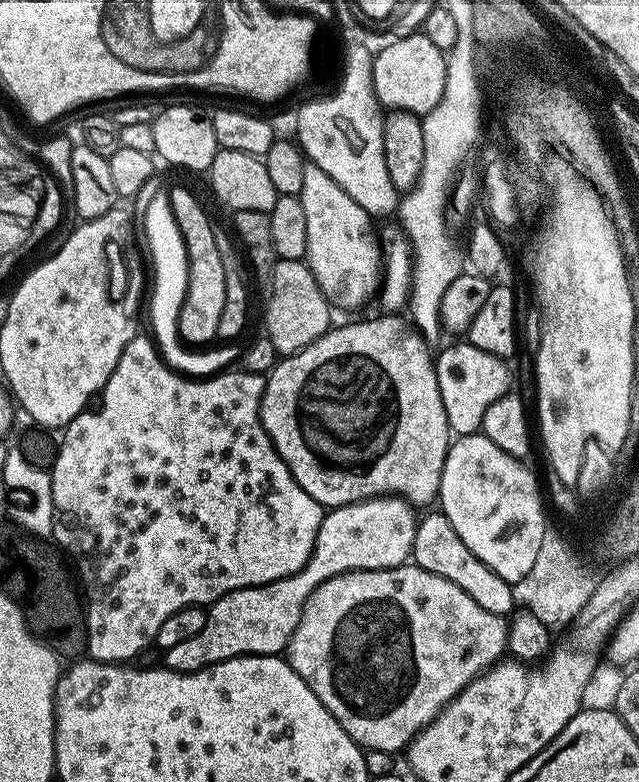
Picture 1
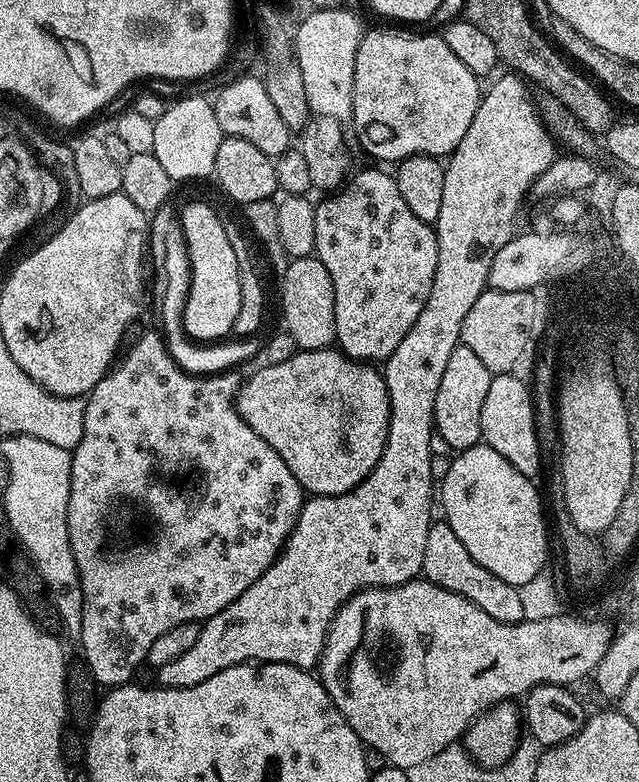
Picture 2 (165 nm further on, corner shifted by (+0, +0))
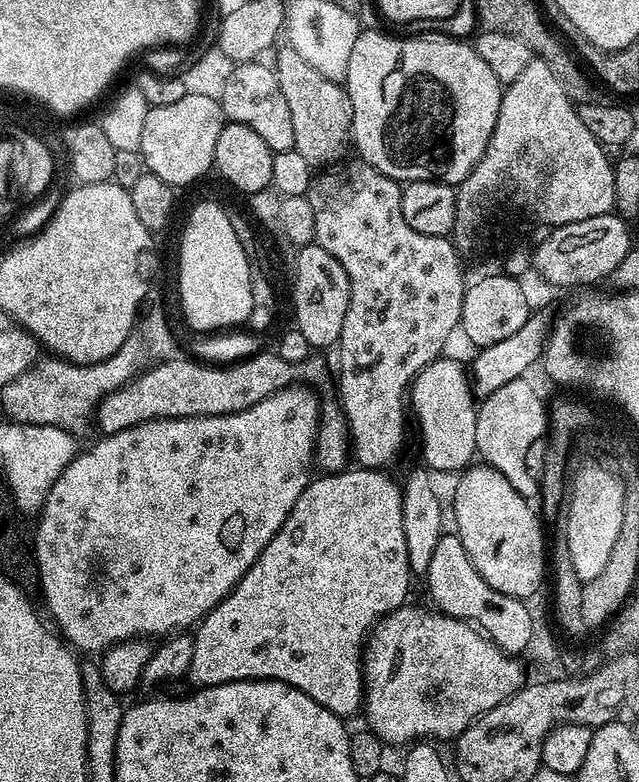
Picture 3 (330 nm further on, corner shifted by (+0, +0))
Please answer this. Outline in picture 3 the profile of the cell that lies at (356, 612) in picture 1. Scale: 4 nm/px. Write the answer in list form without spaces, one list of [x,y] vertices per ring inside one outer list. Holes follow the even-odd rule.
[[[405,606],[396,608],[393,612],[387,612],[372,627],[372,631],[369,632],[368,639],[364,645],[364,658],[362,661],[364,666],[364,702],[362,705],[362,716],[368,719],[367,727],[370,731],[375,736],[380,737],[385,745],[388,746],[392,746],[392,744],[404,744],[403,746],[408,746],[413,741],[420,742],[425,738],[431,738],[436,742],[441,742],[440,740],[448,740],[448,742],[455,741],[456,737],[461,736],[478,717],[486,714],[490,710],[494,710],[494,706],[498,706],[502,702],[509,700],[526,683],[524,668],[516,661],[519,659],[515,655],[503,652],[479,628],[469,624],[467,620],[459,620],[453,616],[446,616],[442,612],[429,610],[427,607],[425,608]]]

